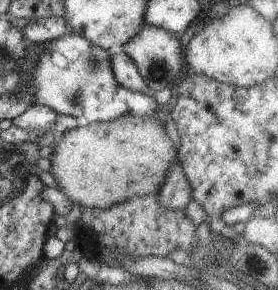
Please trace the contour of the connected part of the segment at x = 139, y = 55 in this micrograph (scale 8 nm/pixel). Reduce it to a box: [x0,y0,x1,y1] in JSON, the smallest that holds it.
[122,22,187,92]

